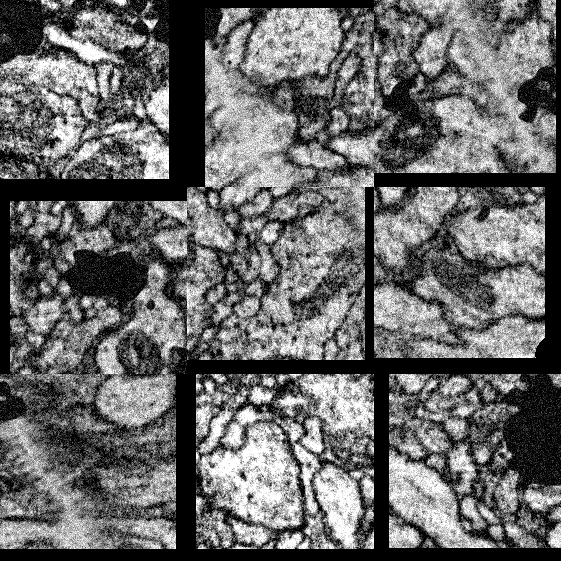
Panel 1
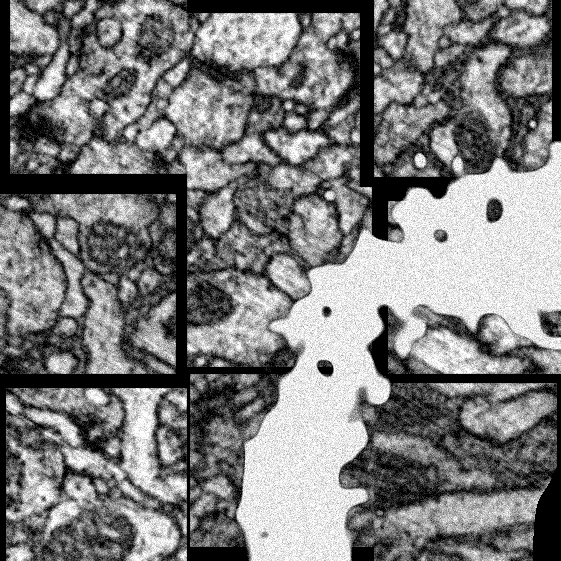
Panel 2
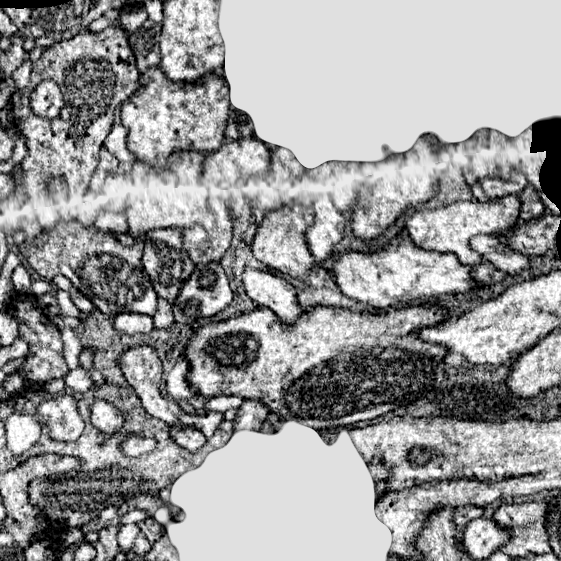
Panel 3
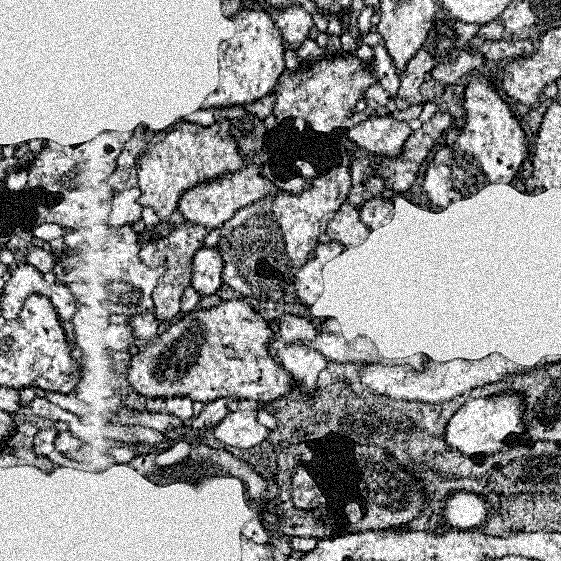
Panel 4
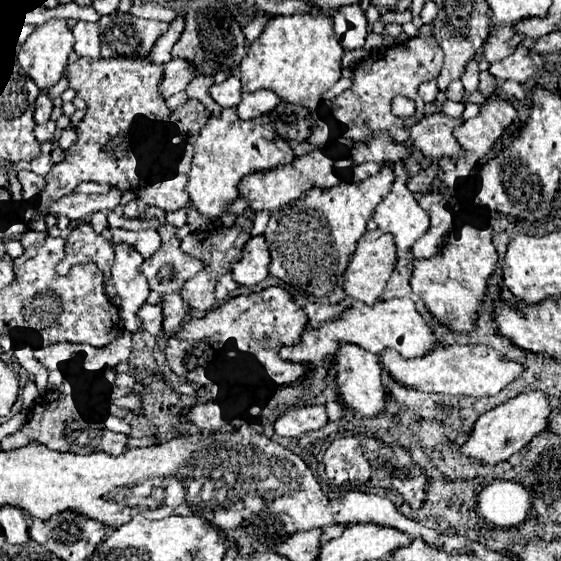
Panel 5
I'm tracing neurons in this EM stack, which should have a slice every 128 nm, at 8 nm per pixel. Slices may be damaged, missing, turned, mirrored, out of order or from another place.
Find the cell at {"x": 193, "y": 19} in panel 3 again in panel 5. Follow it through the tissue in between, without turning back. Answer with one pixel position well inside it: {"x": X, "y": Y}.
{"x": 297, "y": 58}

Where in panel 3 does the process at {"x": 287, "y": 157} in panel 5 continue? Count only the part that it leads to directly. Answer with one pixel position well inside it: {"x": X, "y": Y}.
{"x": 162, "y": 118}

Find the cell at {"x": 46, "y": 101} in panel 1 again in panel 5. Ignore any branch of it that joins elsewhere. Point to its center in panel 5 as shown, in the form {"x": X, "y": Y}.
{"x": 74, "y": 539}

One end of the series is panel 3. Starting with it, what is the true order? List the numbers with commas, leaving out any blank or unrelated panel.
3, 2, 1, 4, 5

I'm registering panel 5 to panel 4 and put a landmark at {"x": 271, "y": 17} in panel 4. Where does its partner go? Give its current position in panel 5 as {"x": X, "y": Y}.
{"x": 326, "y": 3}

